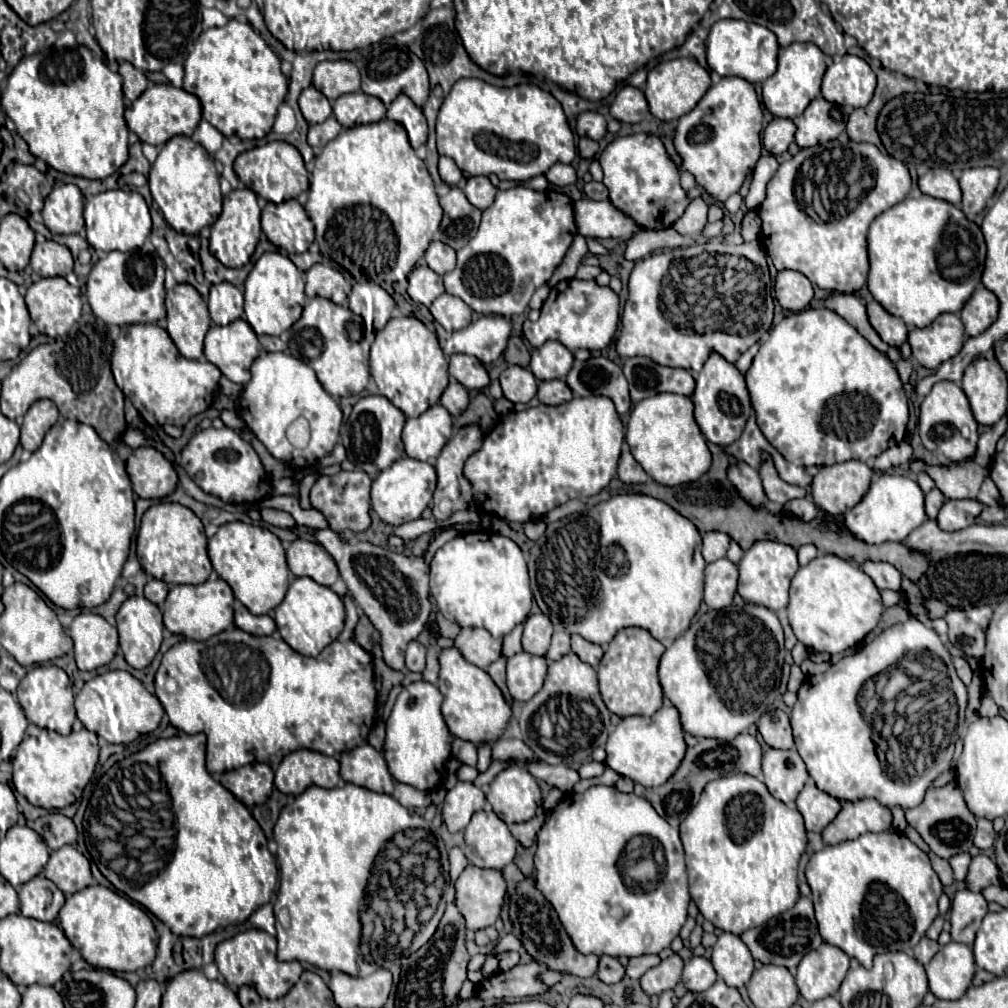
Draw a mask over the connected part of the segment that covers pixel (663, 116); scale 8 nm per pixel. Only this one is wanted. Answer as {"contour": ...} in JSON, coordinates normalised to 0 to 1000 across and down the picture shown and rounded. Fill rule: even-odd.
{"contour":[[[673,58],[673,60],[651,63],[643,71],[639,95],[645,105],[645,111],[653,119],[665,121],[665,119],[673,119],[675,115],[683,113],[692,103],[692,99],[700,93],[702,87],[704,87],[704,73],[688,58]]]}

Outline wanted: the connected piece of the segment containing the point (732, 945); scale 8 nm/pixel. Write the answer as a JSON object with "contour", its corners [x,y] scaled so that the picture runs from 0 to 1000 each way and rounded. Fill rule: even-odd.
{"contour":[[[724,925],[712,929],[710,938],[706,940],[706,956],[710,966],[726,980],[740,978],[748,964],[744,942],[734,933],[734,929]]]}

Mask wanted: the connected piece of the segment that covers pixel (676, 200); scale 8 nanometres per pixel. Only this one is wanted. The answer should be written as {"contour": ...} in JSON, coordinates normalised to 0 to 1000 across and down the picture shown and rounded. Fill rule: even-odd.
{"contour":[[[627,133],[611,137],[601,145],[593,159],[599,171],[597,181],[605,188],[605,200],[641,228],[667,224],[667,220],[679,210],[681,202],[685,200],[675,185],[671,163],[663,157],[655,137],[647,133]]]}

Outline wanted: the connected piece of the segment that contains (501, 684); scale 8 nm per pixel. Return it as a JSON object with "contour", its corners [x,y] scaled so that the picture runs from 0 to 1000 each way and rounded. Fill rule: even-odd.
{"contour":[[[496,651],[490,659],[486,659],[484,661],[484,665],[482,665],[484,669],[486,669],[486,673],[490,675],[490,679],[498,685],[498,688],[500,688],[500,694],[504,696],[504,698],[508,698],[510,694],[508,694],[508,690],[504,688],[504,683],[502,683],[502,653],[500,651]]]}

